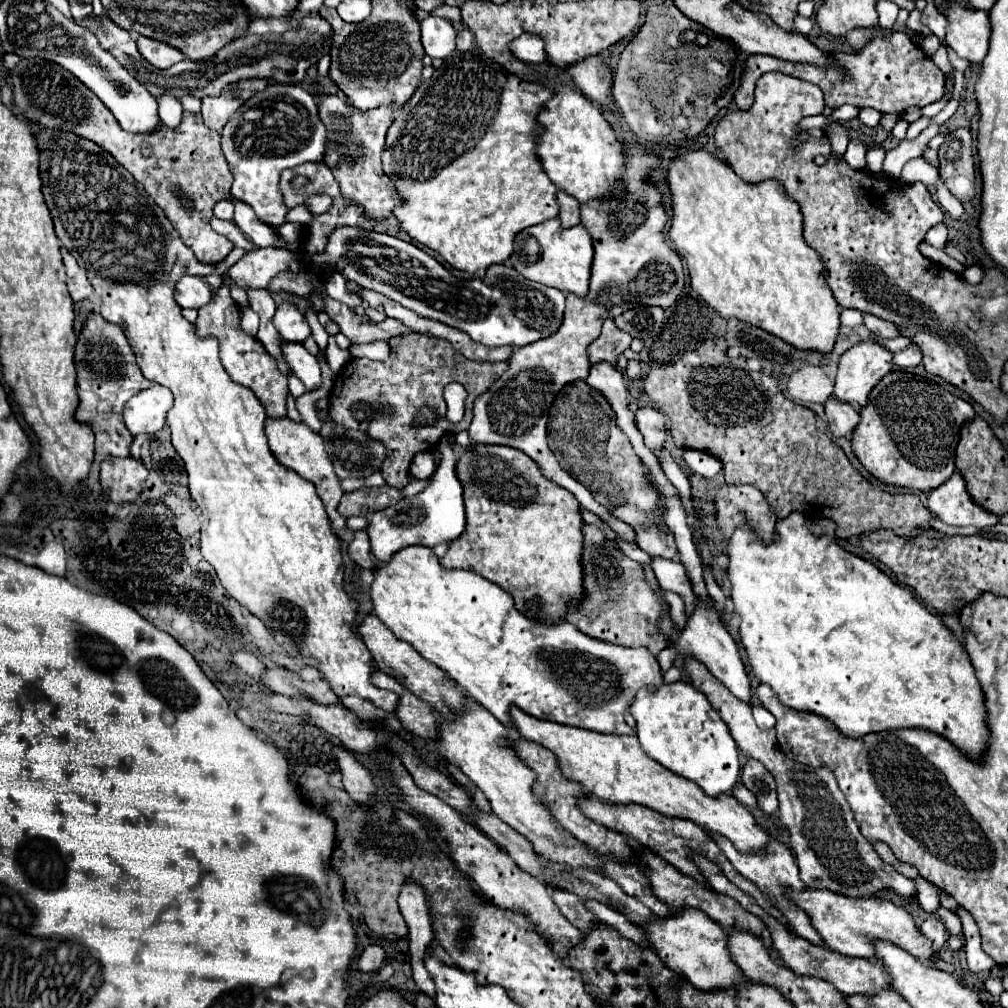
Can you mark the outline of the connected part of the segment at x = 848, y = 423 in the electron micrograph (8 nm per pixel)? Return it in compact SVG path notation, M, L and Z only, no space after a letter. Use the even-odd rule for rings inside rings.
M832 397L826 403L826 417L830 433L834 437L848 437L860 423L860 415L856 409L848 409L848 405L836 405Z

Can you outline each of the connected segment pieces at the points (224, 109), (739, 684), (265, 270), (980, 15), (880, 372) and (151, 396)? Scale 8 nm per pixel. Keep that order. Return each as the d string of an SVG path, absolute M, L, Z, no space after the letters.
M248 79L228 85L218 97L202 97L202 119L204 123L218 131L226 125L228 117L240 109L244 101L248 101L254 93L262 91L268 85L264 79Z
M698 601L696 603L696 611L692 617L688 617L688 625L684 627L684 631L680 633L678 641L676 641L676 651L684 657L696 657L700 663L704 663L708 667L708 671L722 681L740 701L744 703L752 703L752 685L750 685L750 677L746 673L746 667L740 659L738 647L734 643L734 639L730 637L730 633L724 629L724 625L718 619L718 613L714 609L714 603L710 601L708 605Z
M256 249L256 253L246 253L234 263L226 275L242 289L264 289L276 273L288 269L288 261L292 259L296 255L284 253L284 249Z
M948 3L946 11L948 47L952 47L960 57L968 59L970 63L982 63L988 53L990 39L988 13L966 9L960 3Z
M866 339L862 343L858 343L856 347L852 347L850 351L846 351L840 357L838 363L838 373L836 373L836 385L834 385L834 393L832 397L838 399L840 403L850 403L856 409L866 407L868 403L868 393L874 389L874 385L892 369L892 353L886 351L882 345L878 345L872 339Z
M152 385L140 391L124 407L124 423L132 435L156 433L166 423L166 413L172 407L172 393L166 387Z

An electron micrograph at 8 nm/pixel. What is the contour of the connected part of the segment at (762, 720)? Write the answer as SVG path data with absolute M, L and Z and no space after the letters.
M752 707L752 713L754 713L754 719L756 719L760 729L772 729L776 725L776 719L774 719L774 715L768 709Z

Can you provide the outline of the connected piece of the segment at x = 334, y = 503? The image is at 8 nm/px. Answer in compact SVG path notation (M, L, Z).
M266 419L266 437L268 437L268 445L270 445L272 455L276 457L276 461L280 465L284 465L286 469L298 473L306 481L314 483L316 493L320 495L320 499L326 505L328 517L332 521L332 527L334 529L342 529L346 525L346 517L342 517L338 513L338 505L340 505L340 497L342 497L340 479L336 477L336 473L332 469L332 461L330 461L330 457L324 451L322 437L318 433L314 433L308 425L294 423L290 419L284 419L284 421L270 421L270 419Z

